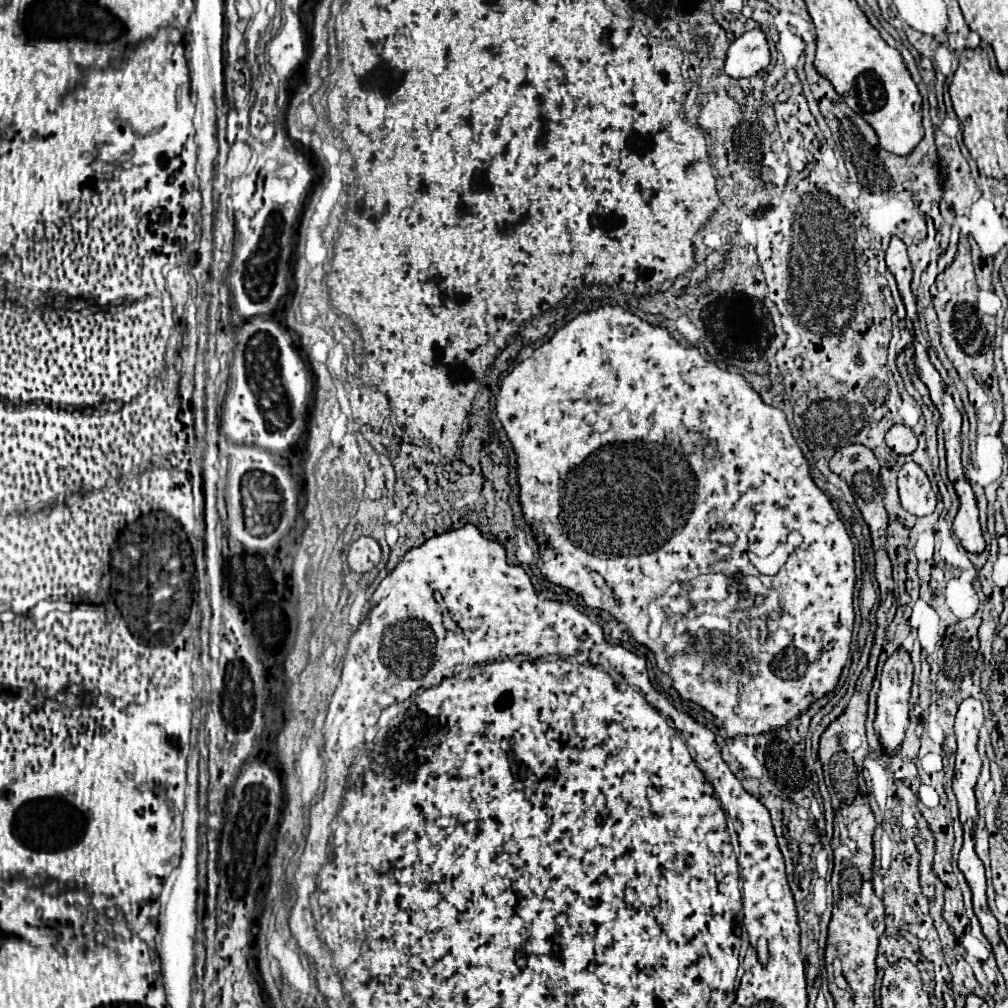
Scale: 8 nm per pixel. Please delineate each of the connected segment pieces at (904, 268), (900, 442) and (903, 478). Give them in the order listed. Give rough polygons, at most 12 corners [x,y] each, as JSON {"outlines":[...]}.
{"outlines":[[[893,236],[885,254],[903,304],[915,304],[907,246]],[[891,426],[885,434],[895,454],[913,454],[917,438],[907,426]],[[915,462],[899,470],[903,508],[915,516],[937,504],[927,474]]]}

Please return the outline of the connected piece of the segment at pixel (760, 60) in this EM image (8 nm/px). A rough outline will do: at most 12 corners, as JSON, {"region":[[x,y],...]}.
{"region":[[759,28],[739,36],[727,52],[731,78],[755,76],[771,60]]}

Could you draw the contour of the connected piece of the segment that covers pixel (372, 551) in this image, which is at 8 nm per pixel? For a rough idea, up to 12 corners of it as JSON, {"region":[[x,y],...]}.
{"region":[[361,536],[351,544],[347,562],[353,572],[379,564],[377,540]]}

